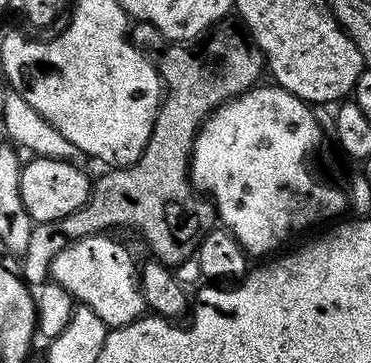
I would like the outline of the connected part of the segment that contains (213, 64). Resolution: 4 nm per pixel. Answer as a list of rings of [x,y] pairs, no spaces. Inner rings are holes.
[[[226,26],[215,27],[213,31],[211,31],[209,35],[205,37],[205,39],[203,39],[201,42],[195,43],[193,46],[186,42],[170,42],[165,45],[167,48],[163,50],[162,57],[157,57],[156,60],[158,75],[164,85],[164,95],[158,105],[158,113],[154,119],[152,134],[148,138],[148,142],[140,154],[140,158],[136,162],[126,164],[122,168],[111,167],[109,170],[103,171],[106,173],[104,173],[103,176],[99,178],[99,180],[95,179],[93,181],[92,187],[90,189],[90,196],[84,202],[84,206],[80,206],[80,210],[76,210],[72,214],[68,214],[66,217],[64,217],[63,220],[57,221],[56,228],[54,224],[34,225],[34,229],[32,230],[32,238],[28,238],[28,250],[21,257],[22,268],[20,267],[20,275],[22,279],[26,281],[27,285],[37,286],[47,283],[50,274],[50,263],[52,262],[52,258],[55,256],[55,254],[58,253],[58,249],[60,247],[58,236],[56,233],[54,233],[54,230],[57,228],[59,234],[62,236],[67,236],[65,239],[70,242],[76,241],[82,236],[97,236],[99,234],[106,234],[111,230],[114,230],[110,228],[131,228],[132,231],[139,232],[139,234],[142,235],[143,242],[146,243],[148,247],[150,247],[149,255],[164,265],[175,266],[174,264],[182,264],[185,262],[185,260],[193,261],[195,259],[196,253],[198,251],[198,244],[206,235],[208,235],[209,232],[211,232],[211,230],[213,230],[213,228],[216,227],[216,213],[214,210],[214,204],[209,200],[209,198],[203,195],[203,193],[197,191],[194,185],[190,183],[190,155],[194,149],[194,139],[198,133],[198,127],[200,127],[203,122],[205,122],[206,117],[209,116],[215,108],[220,107],[222,104],[226,104],[230,100],[235,100],[235,98],[237,98],[237,96],[240,94],[244,94],[245,92],[250,91],[251,88],[255,87],[255,85],[261,81],[258,79],[261,78],[262,72],[264,76],[264,57],[262,53],[259,52],[257,44],[247,39],[247,37],[243,35],[241,31],[238,33],[234,28],[222,27]]]

